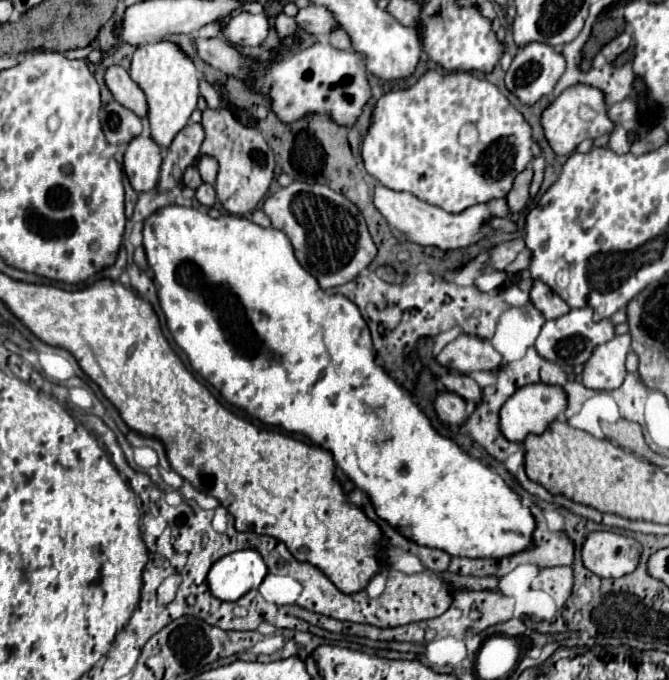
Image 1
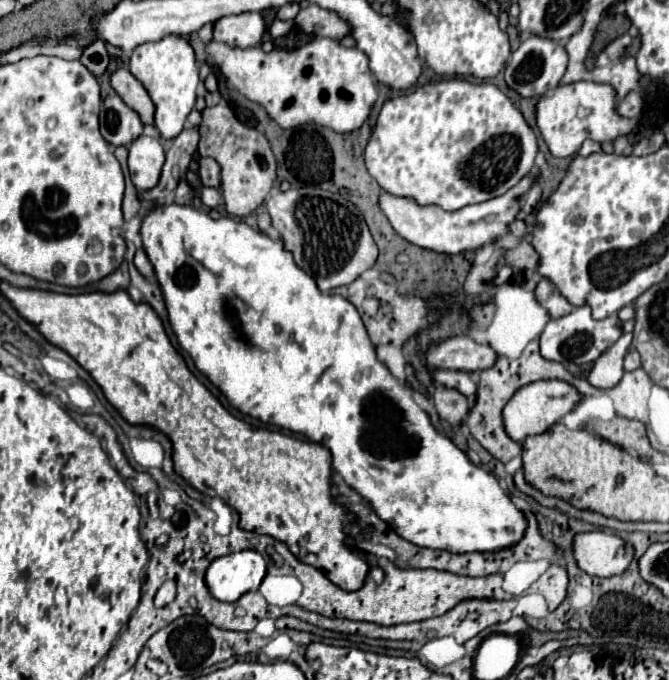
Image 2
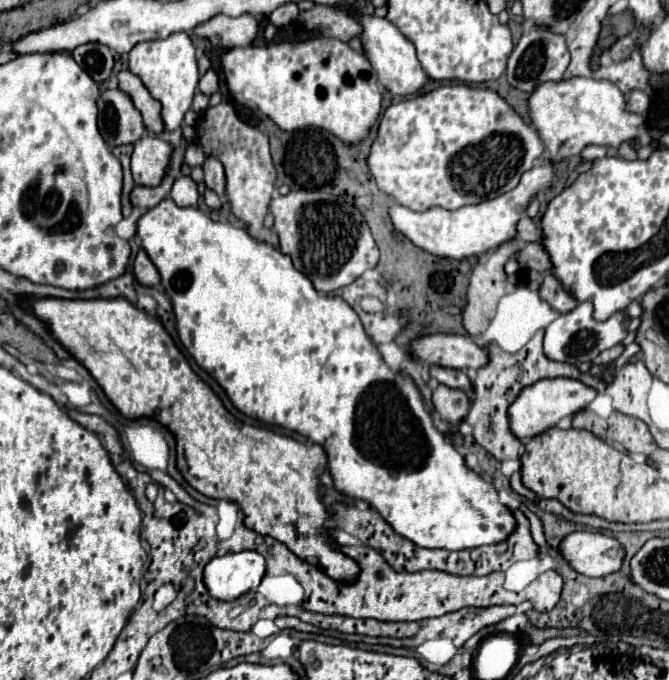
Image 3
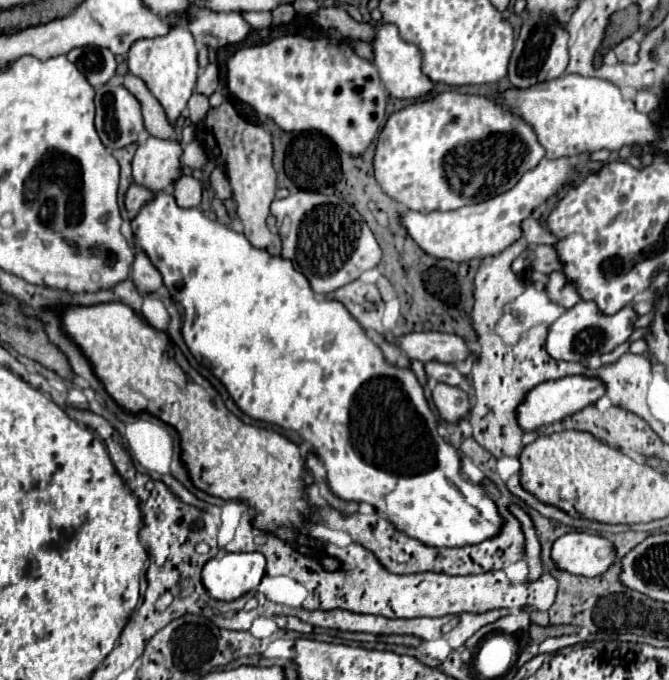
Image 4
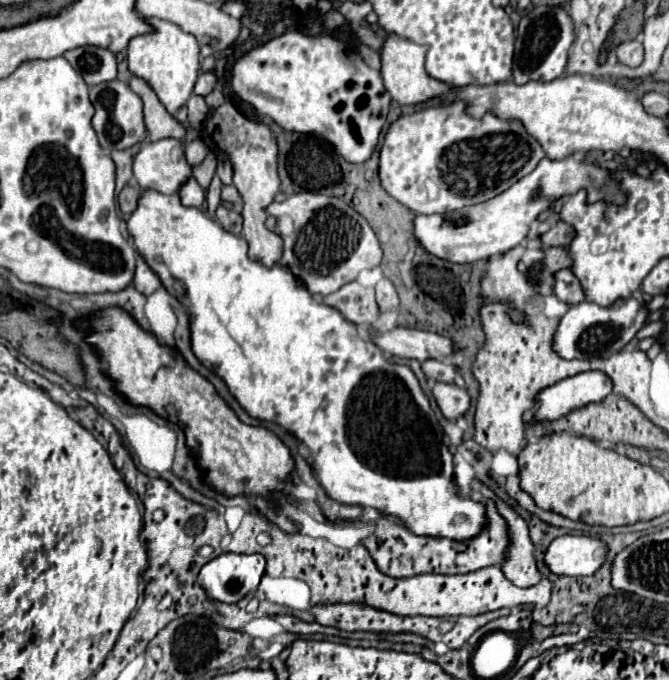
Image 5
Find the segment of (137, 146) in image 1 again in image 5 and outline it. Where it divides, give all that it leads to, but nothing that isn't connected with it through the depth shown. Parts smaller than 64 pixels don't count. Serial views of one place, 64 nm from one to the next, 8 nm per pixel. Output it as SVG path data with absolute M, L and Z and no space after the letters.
M182 140L146 142L134 158L134 178L142 190L174 194L190 174L192 168L184 158Z

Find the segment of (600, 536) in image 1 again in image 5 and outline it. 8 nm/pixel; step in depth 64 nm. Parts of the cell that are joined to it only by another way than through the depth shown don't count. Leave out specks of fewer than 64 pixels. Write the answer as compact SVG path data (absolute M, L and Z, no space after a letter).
M586 534L558 536L544 560L554 574L560 576L592 576L606 562L608 546L600 538Z

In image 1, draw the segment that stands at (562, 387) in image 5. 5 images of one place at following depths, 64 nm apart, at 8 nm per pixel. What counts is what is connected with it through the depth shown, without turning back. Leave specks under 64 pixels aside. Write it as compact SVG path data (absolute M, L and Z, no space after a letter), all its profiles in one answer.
M530 384L518 388L502 406L500 410L500 432L510 442L522 442L528 434L540 434L552 420L558 418L560 412L566 408L566 396L562 388L546 386L546 384Z

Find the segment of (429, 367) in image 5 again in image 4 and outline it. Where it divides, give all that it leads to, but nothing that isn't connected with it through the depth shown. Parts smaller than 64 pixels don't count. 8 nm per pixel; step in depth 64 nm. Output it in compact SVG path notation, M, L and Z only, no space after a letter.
M428 362L426 374L436 378L438 382L444 382L444 384L450 384L450 386L460 386L466 380L452 364L440 364L440 362Z

